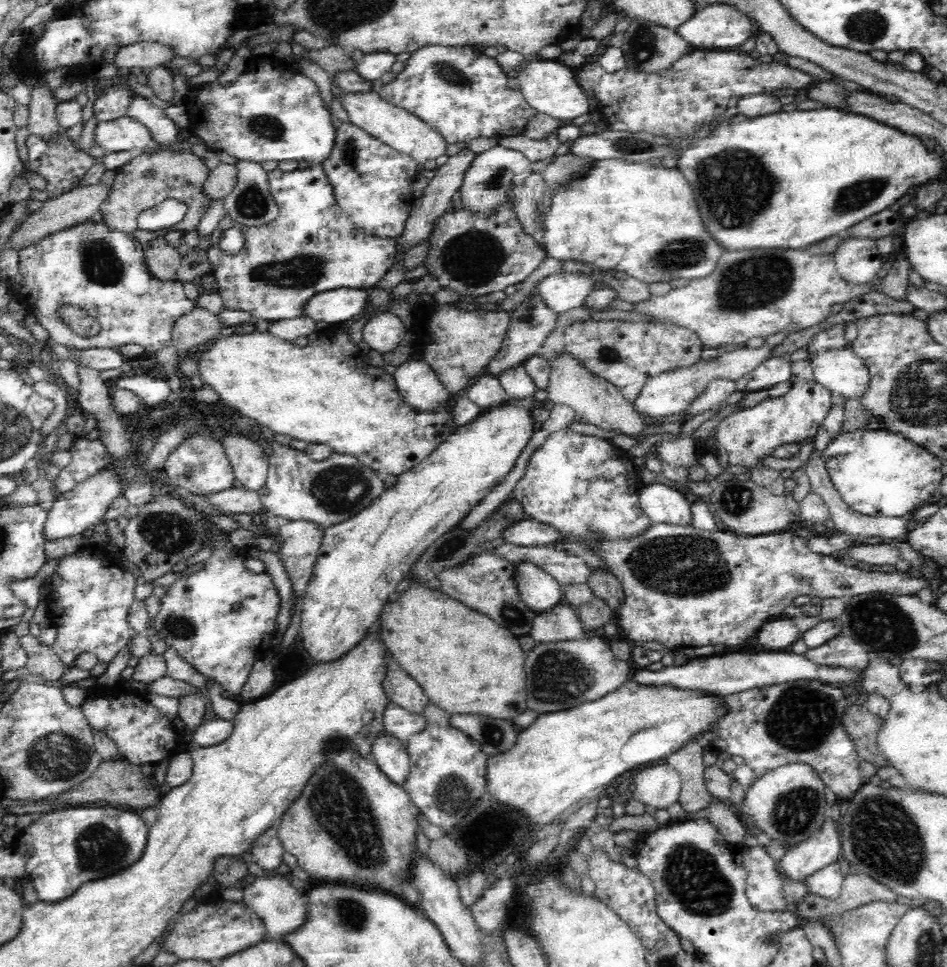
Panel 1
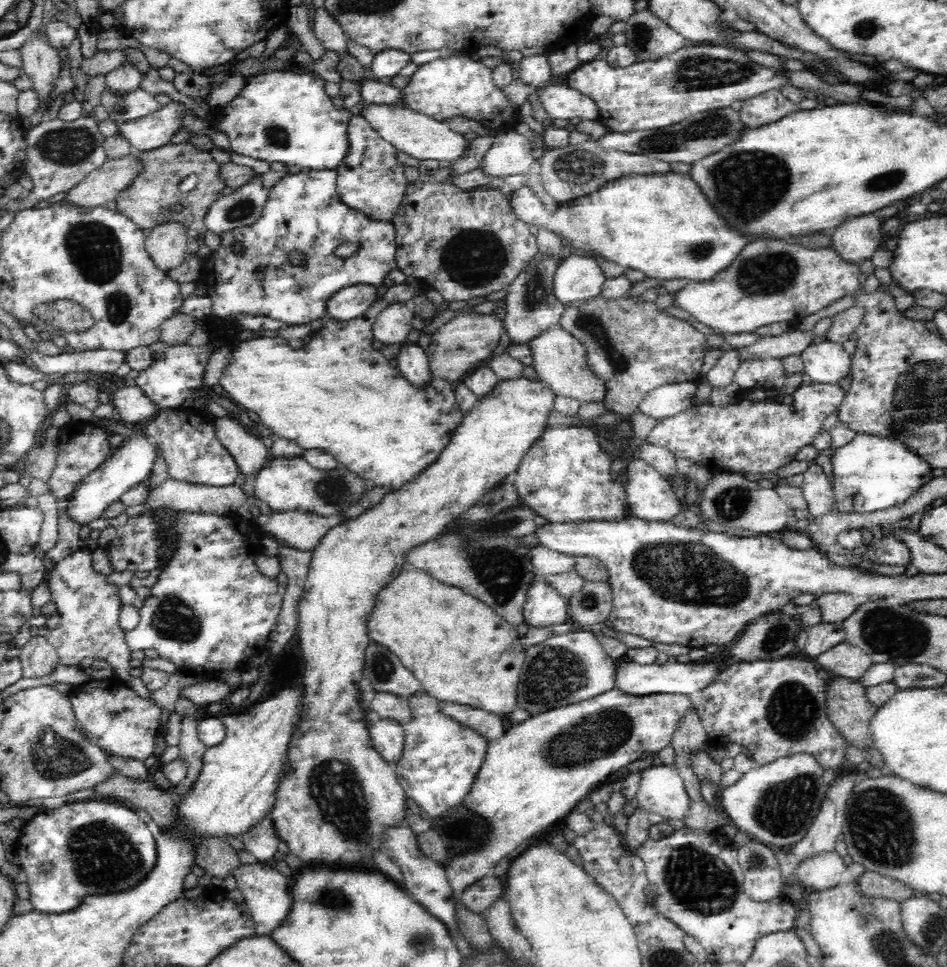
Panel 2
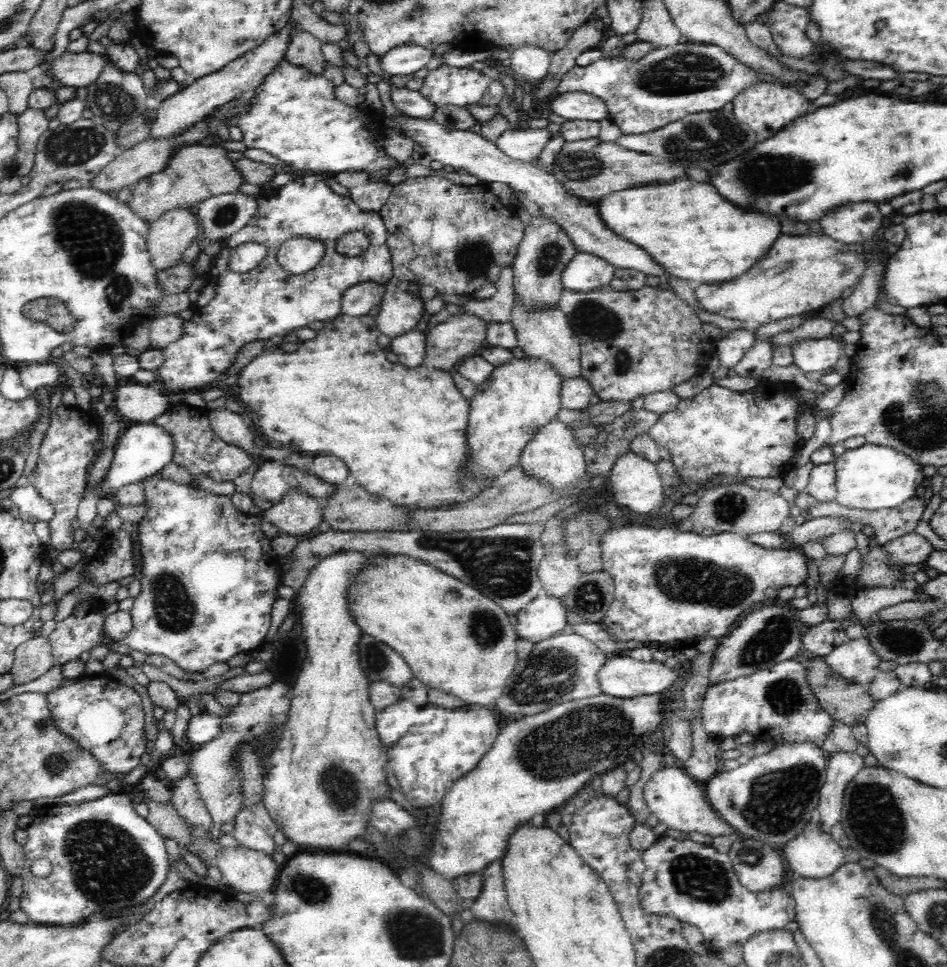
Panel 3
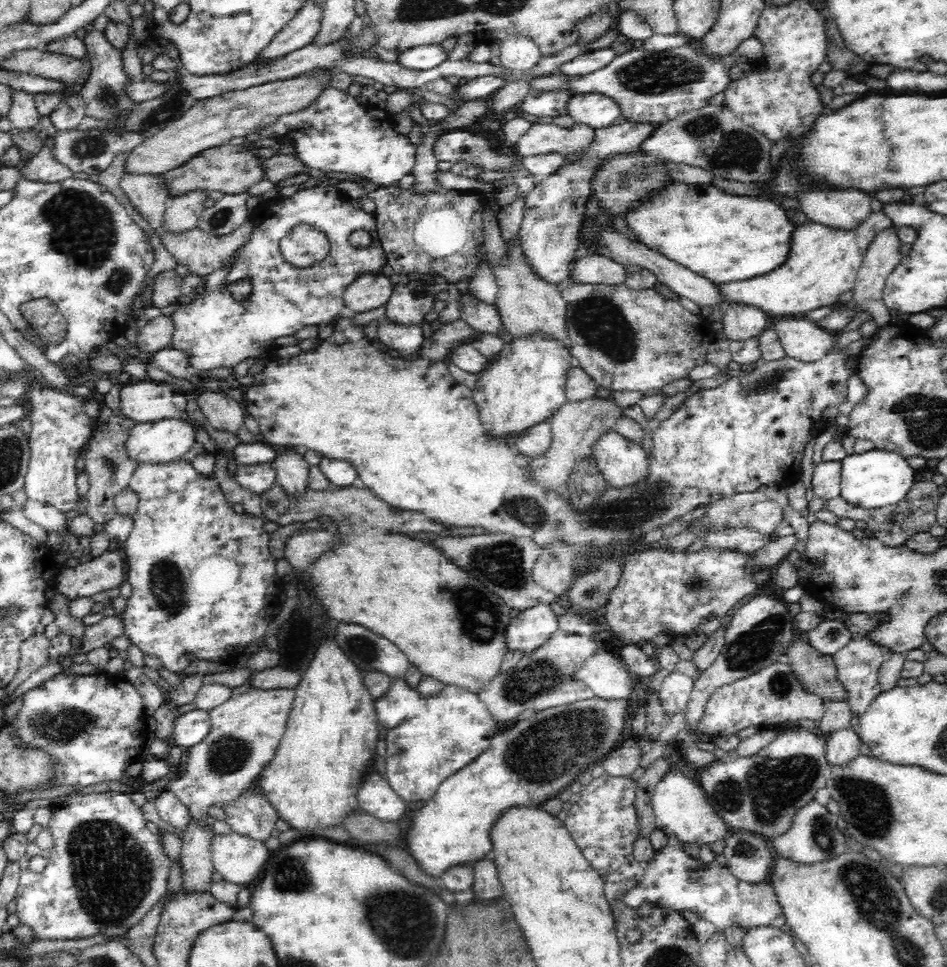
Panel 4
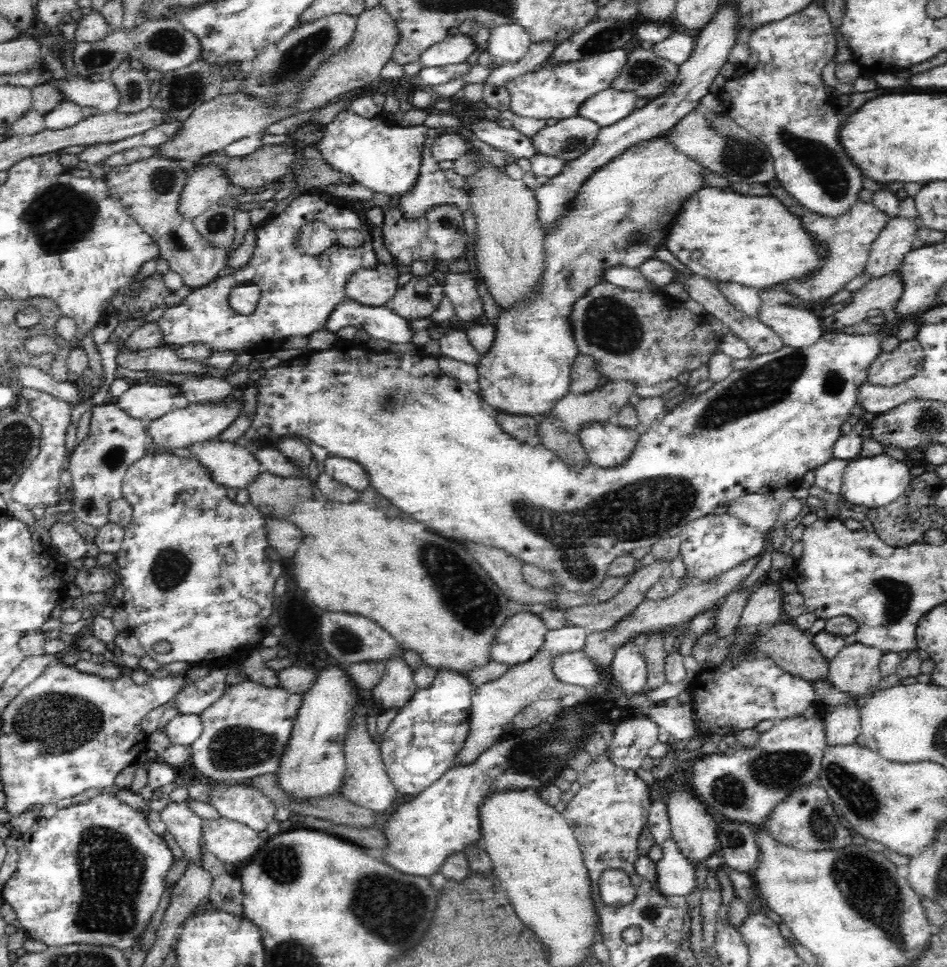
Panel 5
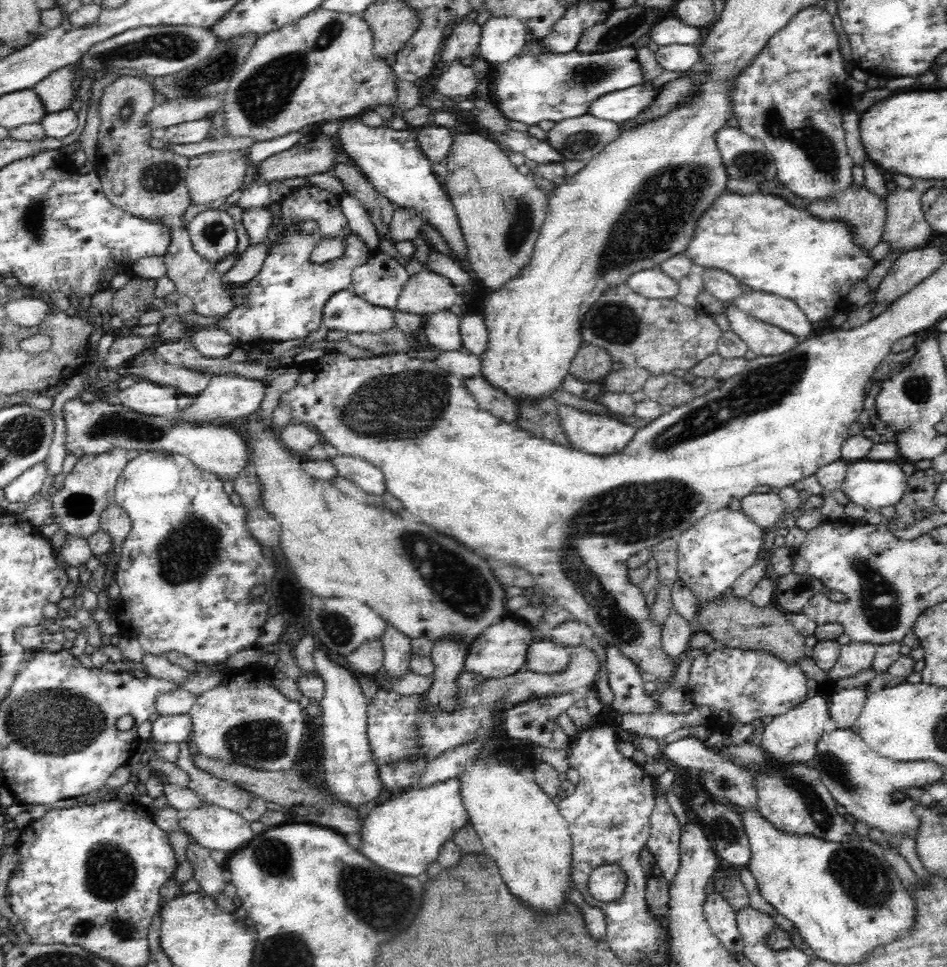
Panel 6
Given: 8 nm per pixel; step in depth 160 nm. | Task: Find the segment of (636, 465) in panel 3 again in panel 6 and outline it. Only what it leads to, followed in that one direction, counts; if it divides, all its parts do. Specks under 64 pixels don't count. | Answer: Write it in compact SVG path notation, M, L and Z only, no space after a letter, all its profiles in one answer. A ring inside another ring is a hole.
M565 404L557 407L557 413L558 419L560 419L560 427L563 428L565 438L567 442L570 442L571 447L594 456L606 456L611 453L622 452L637 432L634 426L625 424L622 419L611 418L610 414L599 416Z

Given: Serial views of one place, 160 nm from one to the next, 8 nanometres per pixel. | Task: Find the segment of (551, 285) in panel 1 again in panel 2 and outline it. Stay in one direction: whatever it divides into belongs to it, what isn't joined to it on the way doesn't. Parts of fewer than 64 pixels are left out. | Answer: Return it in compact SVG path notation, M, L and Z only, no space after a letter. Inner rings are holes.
M574 252L558 265L553 276L553 291L566 306L600 295L606 279L594 257Z

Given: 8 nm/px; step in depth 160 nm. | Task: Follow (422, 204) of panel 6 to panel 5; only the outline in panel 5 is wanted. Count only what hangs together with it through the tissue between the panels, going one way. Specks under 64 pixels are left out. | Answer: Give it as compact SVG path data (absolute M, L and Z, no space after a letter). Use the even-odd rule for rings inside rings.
M348 107L339 112L334 119L325 125L323 138L314 144L320 152L322 161L330 167L350 175L356 183L360 183L375 194L394 196L394 194L406 195L419 178L424 156L424 142L428 139L430 128L425 125L400 126L390 123L380 114L374 118L364 118Z

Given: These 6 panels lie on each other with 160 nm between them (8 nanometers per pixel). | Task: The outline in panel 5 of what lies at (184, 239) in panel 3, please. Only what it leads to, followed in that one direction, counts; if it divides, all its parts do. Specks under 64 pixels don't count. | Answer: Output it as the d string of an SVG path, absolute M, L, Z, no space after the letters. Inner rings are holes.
M214 165L194 168L194 172L189 173L181 192L178 211L182 216L193 220L226 196L231 186L227 174Z

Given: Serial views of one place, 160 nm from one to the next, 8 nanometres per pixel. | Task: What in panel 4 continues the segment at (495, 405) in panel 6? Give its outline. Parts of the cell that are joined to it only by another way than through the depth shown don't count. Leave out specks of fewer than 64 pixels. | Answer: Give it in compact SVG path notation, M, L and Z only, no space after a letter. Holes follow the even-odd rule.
M548 422L532 425L531 428L520 430L513 438L515 447L533 460L542 456L552 444L552 428Z

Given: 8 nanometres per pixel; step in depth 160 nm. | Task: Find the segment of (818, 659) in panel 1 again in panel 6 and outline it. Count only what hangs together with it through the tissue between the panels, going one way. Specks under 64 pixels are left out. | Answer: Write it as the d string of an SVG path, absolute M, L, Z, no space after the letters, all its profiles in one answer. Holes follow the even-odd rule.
M850 641L841 648L837 662L827 672L830 683L833 684L840 678L856 676L863 670L873 668L876 645Z

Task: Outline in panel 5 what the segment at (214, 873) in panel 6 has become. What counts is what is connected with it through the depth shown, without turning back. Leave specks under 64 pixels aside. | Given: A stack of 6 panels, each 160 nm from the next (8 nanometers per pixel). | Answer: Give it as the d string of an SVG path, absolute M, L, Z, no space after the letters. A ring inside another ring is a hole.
M170 801L170 804L161 810L161 819L166 823L168 833L184 850L186 860L194 860L201 864L200 842L203 818L198 816L186 802Z

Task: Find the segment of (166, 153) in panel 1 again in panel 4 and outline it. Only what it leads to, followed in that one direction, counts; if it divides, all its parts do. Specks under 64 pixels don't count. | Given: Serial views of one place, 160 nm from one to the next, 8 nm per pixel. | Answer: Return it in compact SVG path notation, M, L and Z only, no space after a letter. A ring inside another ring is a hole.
M229 142L222 146L206 149L200 155L190 158L190 161L178 168L163 173L166 188L174 197L182 196L192 190L207 190L208 192L225 192L225 194L246 193L248 189L266 176L265 160L254 156L251 147L238 147Z

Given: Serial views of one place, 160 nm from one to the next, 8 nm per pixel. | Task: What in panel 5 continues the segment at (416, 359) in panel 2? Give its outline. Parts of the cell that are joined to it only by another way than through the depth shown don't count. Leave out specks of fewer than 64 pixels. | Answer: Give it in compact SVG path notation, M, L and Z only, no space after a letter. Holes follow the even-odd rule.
M343 299L331 310L325 328L330 332L337 333L338 330L354 326L358 331L365 330L366 334L376 340L386 340L389 344L408 344L412 342L412 327L410 323L388 306L360 304L358 301Z

